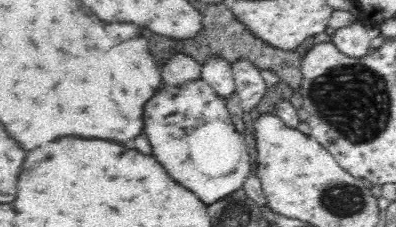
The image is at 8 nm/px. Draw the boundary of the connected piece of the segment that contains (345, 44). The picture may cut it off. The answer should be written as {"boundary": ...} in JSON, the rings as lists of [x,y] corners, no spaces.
{"boundary":[[[359,19],[349,26],[335,29],[332,38],[344,54],[358,57],[367,54],[373,38],[379,36],[380,33],[380,25],[365,24]]]}

